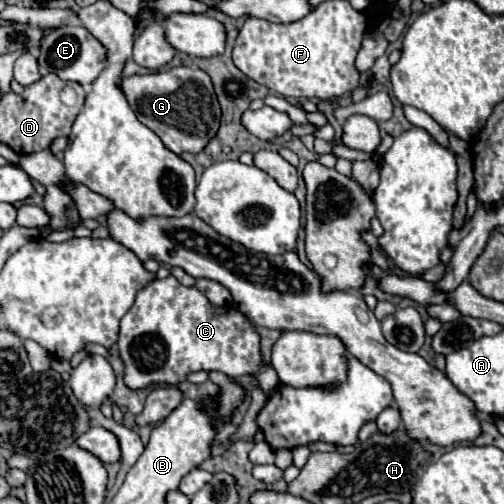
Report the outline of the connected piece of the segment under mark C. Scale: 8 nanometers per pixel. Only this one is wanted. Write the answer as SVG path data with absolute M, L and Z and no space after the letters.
M167 276L165 280L153 280L137 294L133 306L121 318L117 348L123 360L123 382L131 390L143 390L149 386L177 386L187 380L187 374L197 370L221 370L231 378L255 374L267 398L279 384L273 368L261 366L259 336L255 334L253 324L239 310L235 310L235 306L217 308L197 288L187 288L179 284L173 276Z

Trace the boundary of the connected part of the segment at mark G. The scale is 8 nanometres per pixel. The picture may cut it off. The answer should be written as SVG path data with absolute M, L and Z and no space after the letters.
M171 68L153 74L135 74L121 80L121 90L141 124L151 128L167 150L175 154L201 152L221 126L221 106L211 78L201 68Z

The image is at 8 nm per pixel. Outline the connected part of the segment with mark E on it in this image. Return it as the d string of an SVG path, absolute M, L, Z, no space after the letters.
M61 26L45 34L45 42L41 44L41 54L39 54L39 66L41 74L53 72L63 80L73 80L87 86L93 84L95 78L105 70L107 48L97 38L93 38L83 26Z

